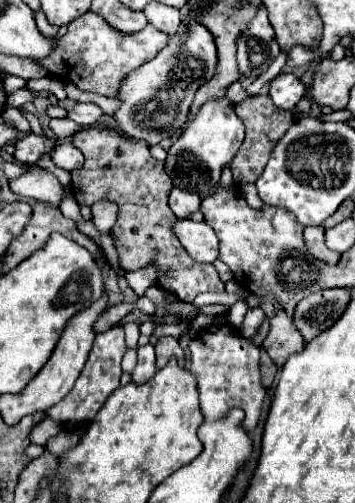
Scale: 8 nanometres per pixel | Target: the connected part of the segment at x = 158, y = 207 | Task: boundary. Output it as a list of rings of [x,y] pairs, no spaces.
[[[81,129],[71,137],[71,143],[85,155],[85,165],[71,171],[71,189],[77,203],[93,207],[97,201],[105,199],[119,207],[117,221],[109,235],[117,249],[119,265],[125,271],[157,265],[157,287],[185,303],[191,303],[199,293],[225,291],[225,283],[219,279],[215,267],[193,261],[177,239],[173,231],[177,217],[169,207],[173,183],[165,171],[165,163],[151,157],[145,141],[119,135],[115,129]]]

